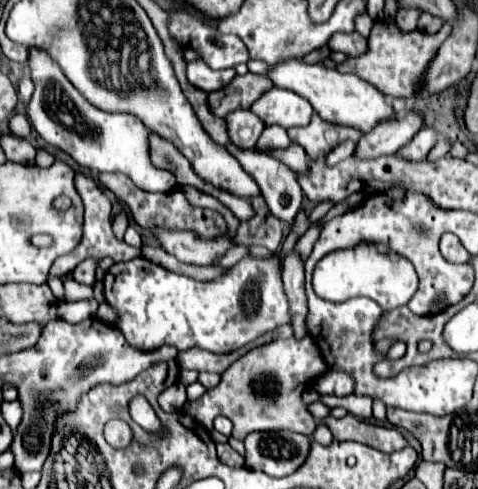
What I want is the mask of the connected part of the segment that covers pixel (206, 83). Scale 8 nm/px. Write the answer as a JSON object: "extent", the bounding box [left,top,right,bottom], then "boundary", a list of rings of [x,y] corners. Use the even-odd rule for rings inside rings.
{"extent":[186,60,236,92],"boundary":[[[192,60],[188,62],[186,66],[186,76],[188,76],[188,82],[204,92],[214,92],[226,84],[232,82],[232,78],[236,76],[236,72],[230,68],[230,70],[210,70],[202,60]]]}

